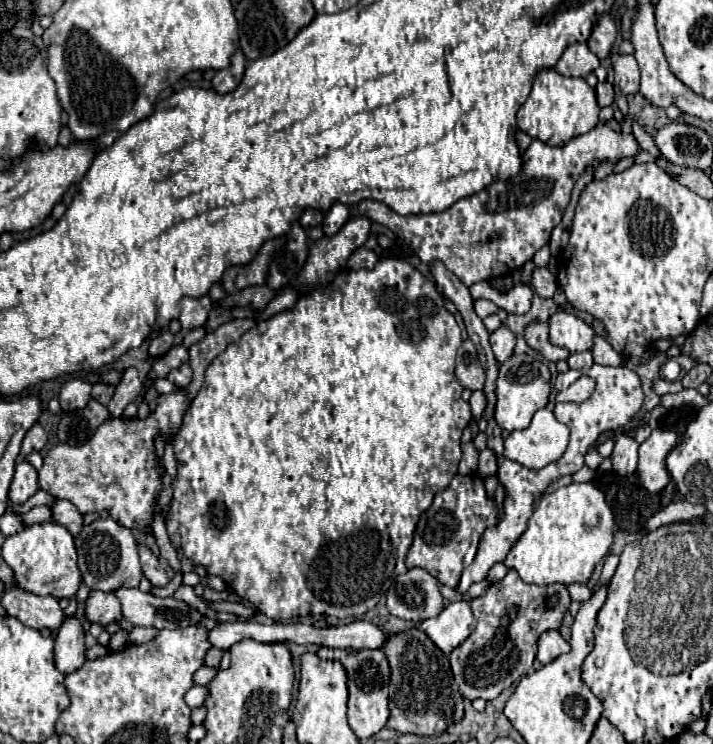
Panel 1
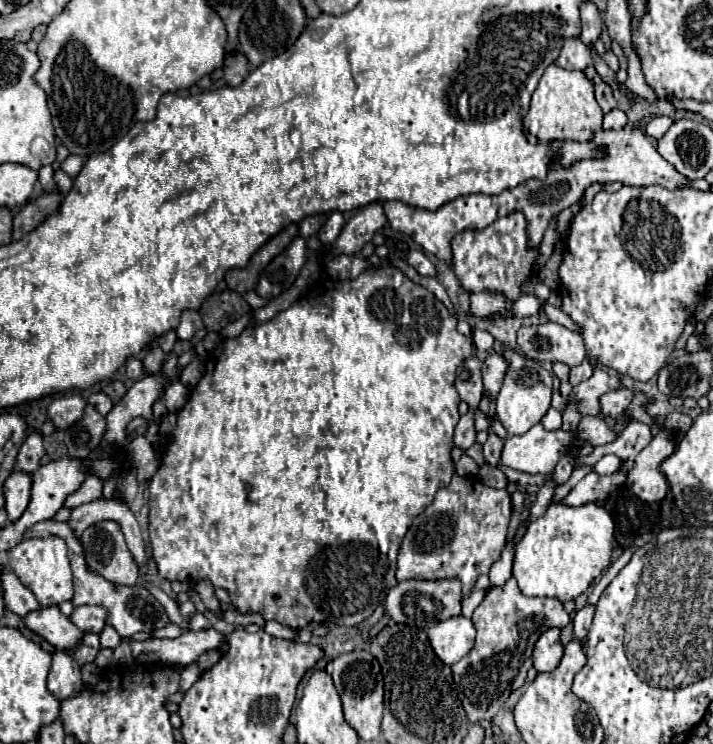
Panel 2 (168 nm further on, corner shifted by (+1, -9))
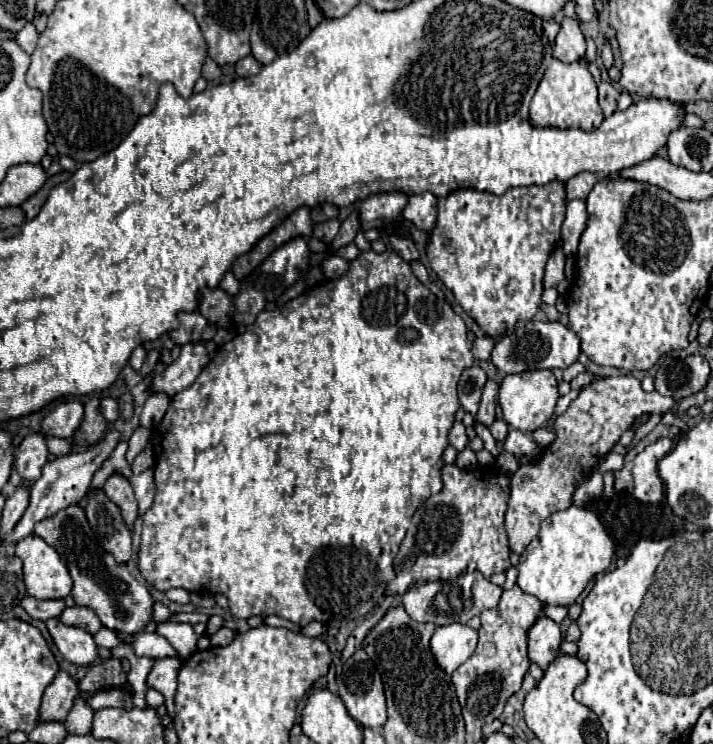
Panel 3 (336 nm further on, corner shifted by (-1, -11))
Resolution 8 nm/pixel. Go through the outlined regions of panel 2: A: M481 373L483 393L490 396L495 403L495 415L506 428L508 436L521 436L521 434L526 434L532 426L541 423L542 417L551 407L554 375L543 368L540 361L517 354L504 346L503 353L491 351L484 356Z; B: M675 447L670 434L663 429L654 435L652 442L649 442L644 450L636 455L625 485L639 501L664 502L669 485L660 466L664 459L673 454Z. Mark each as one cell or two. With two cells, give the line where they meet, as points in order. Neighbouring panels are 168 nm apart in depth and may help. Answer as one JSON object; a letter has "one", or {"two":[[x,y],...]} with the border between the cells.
{"A":{"two":[[503,353],[508,364],[494,401]]},"B":"one"}

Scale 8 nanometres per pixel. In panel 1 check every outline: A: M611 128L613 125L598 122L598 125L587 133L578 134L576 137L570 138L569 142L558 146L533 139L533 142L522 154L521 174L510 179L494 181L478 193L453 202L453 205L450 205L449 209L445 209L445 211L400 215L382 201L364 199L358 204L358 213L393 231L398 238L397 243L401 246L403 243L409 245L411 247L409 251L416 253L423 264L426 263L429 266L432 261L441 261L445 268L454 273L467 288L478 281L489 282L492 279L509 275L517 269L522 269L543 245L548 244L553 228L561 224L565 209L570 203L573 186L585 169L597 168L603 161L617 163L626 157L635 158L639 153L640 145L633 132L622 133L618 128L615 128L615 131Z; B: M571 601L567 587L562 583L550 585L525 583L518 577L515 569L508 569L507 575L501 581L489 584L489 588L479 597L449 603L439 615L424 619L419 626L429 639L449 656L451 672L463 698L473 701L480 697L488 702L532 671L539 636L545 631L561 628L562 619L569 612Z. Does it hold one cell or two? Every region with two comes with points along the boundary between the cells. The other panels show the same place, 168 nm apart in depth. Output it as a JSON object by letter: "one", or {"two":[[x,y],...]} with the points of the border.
{"A":"one","B":{"two":[[468,600],[472,615],[476,619],[476,625],[449,656]]}}

